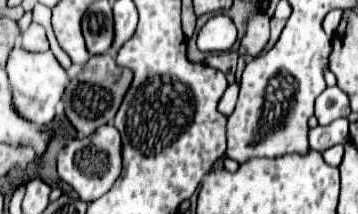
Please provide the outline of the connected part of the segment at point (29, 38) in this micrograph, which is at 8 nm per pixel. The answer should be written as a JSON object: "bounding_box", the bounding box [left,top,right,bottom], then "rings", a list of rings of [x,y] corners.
{"bounding_box":[23,24,50,52],"rings":[[[31,24],[31,26],[27,28],[27,32],[23,34],[23,48],[27,48],[29,52],[41,52],[50,49],[43,26]]]}

